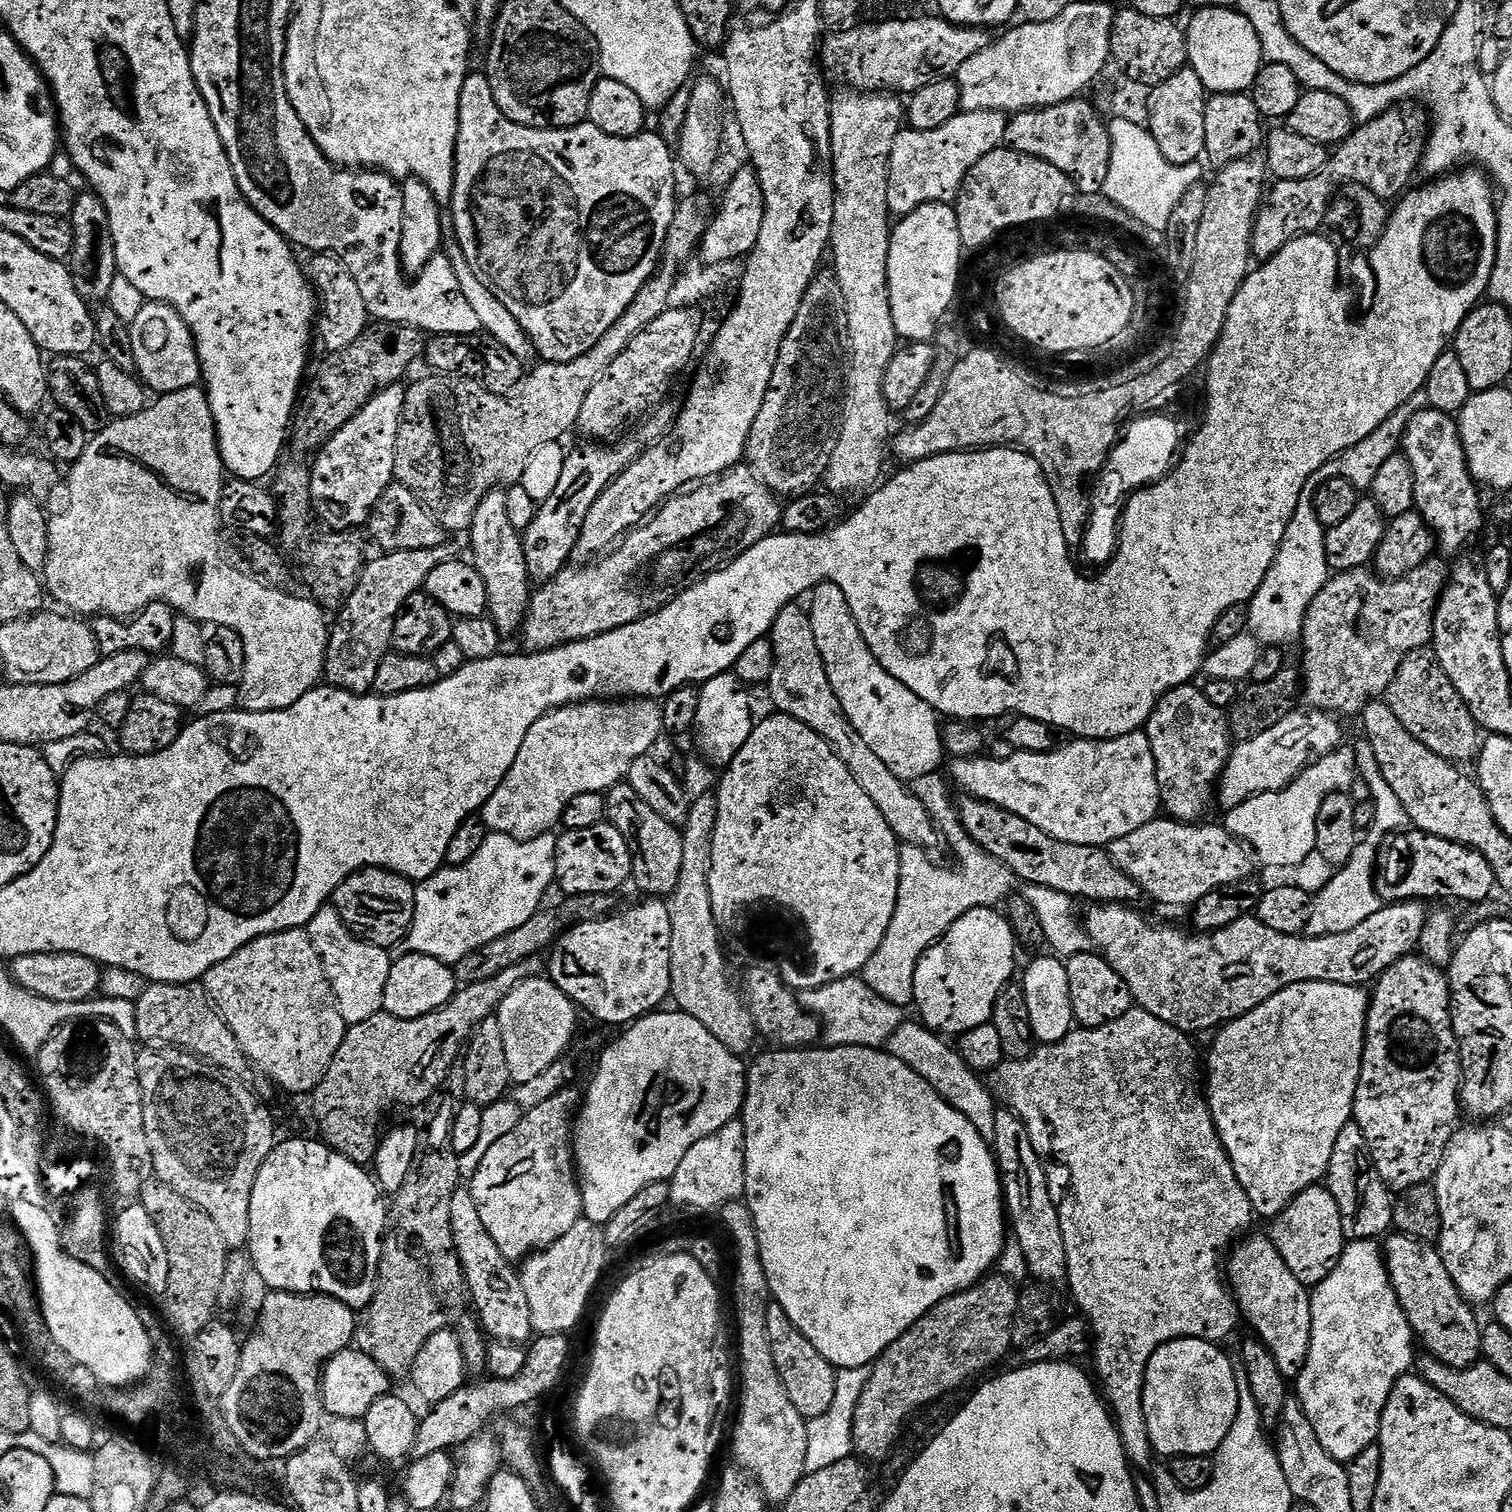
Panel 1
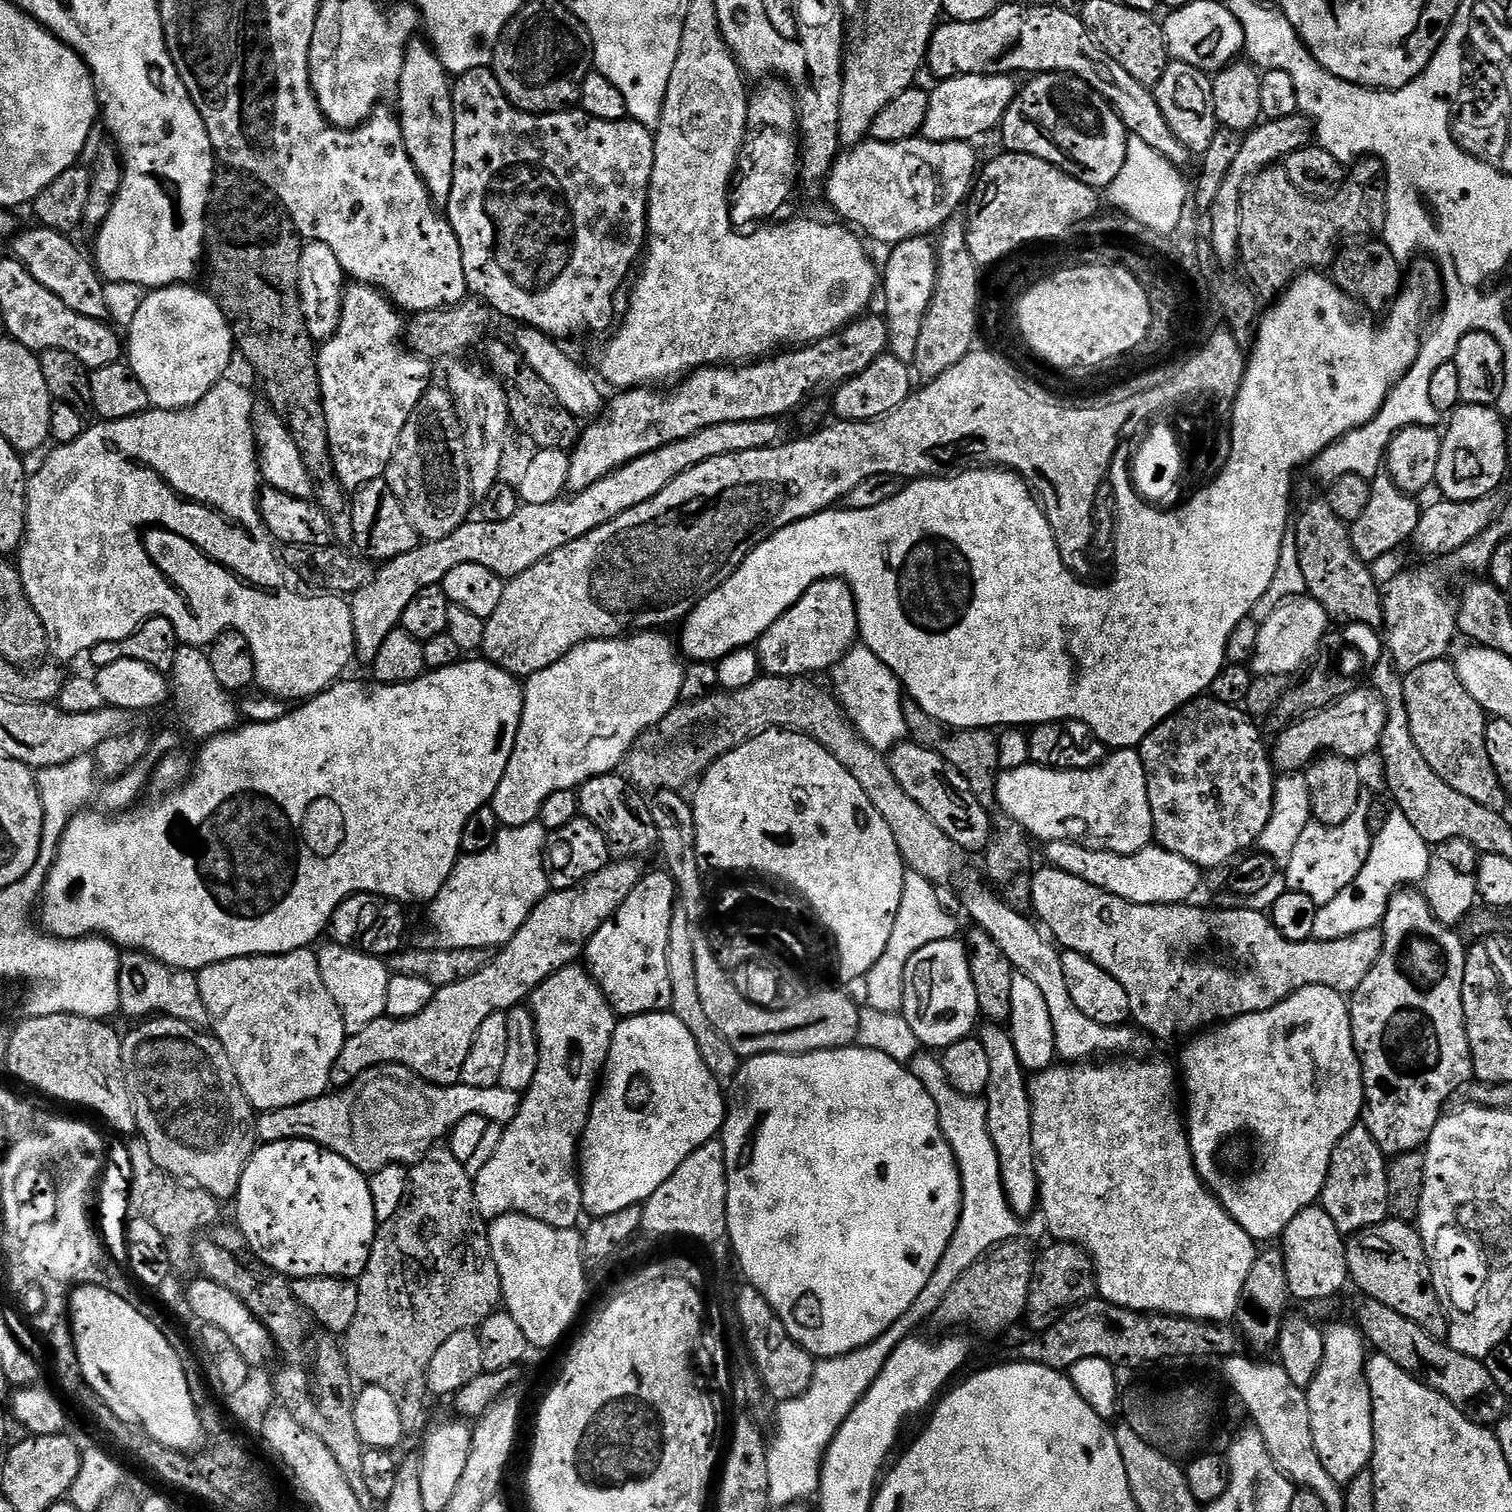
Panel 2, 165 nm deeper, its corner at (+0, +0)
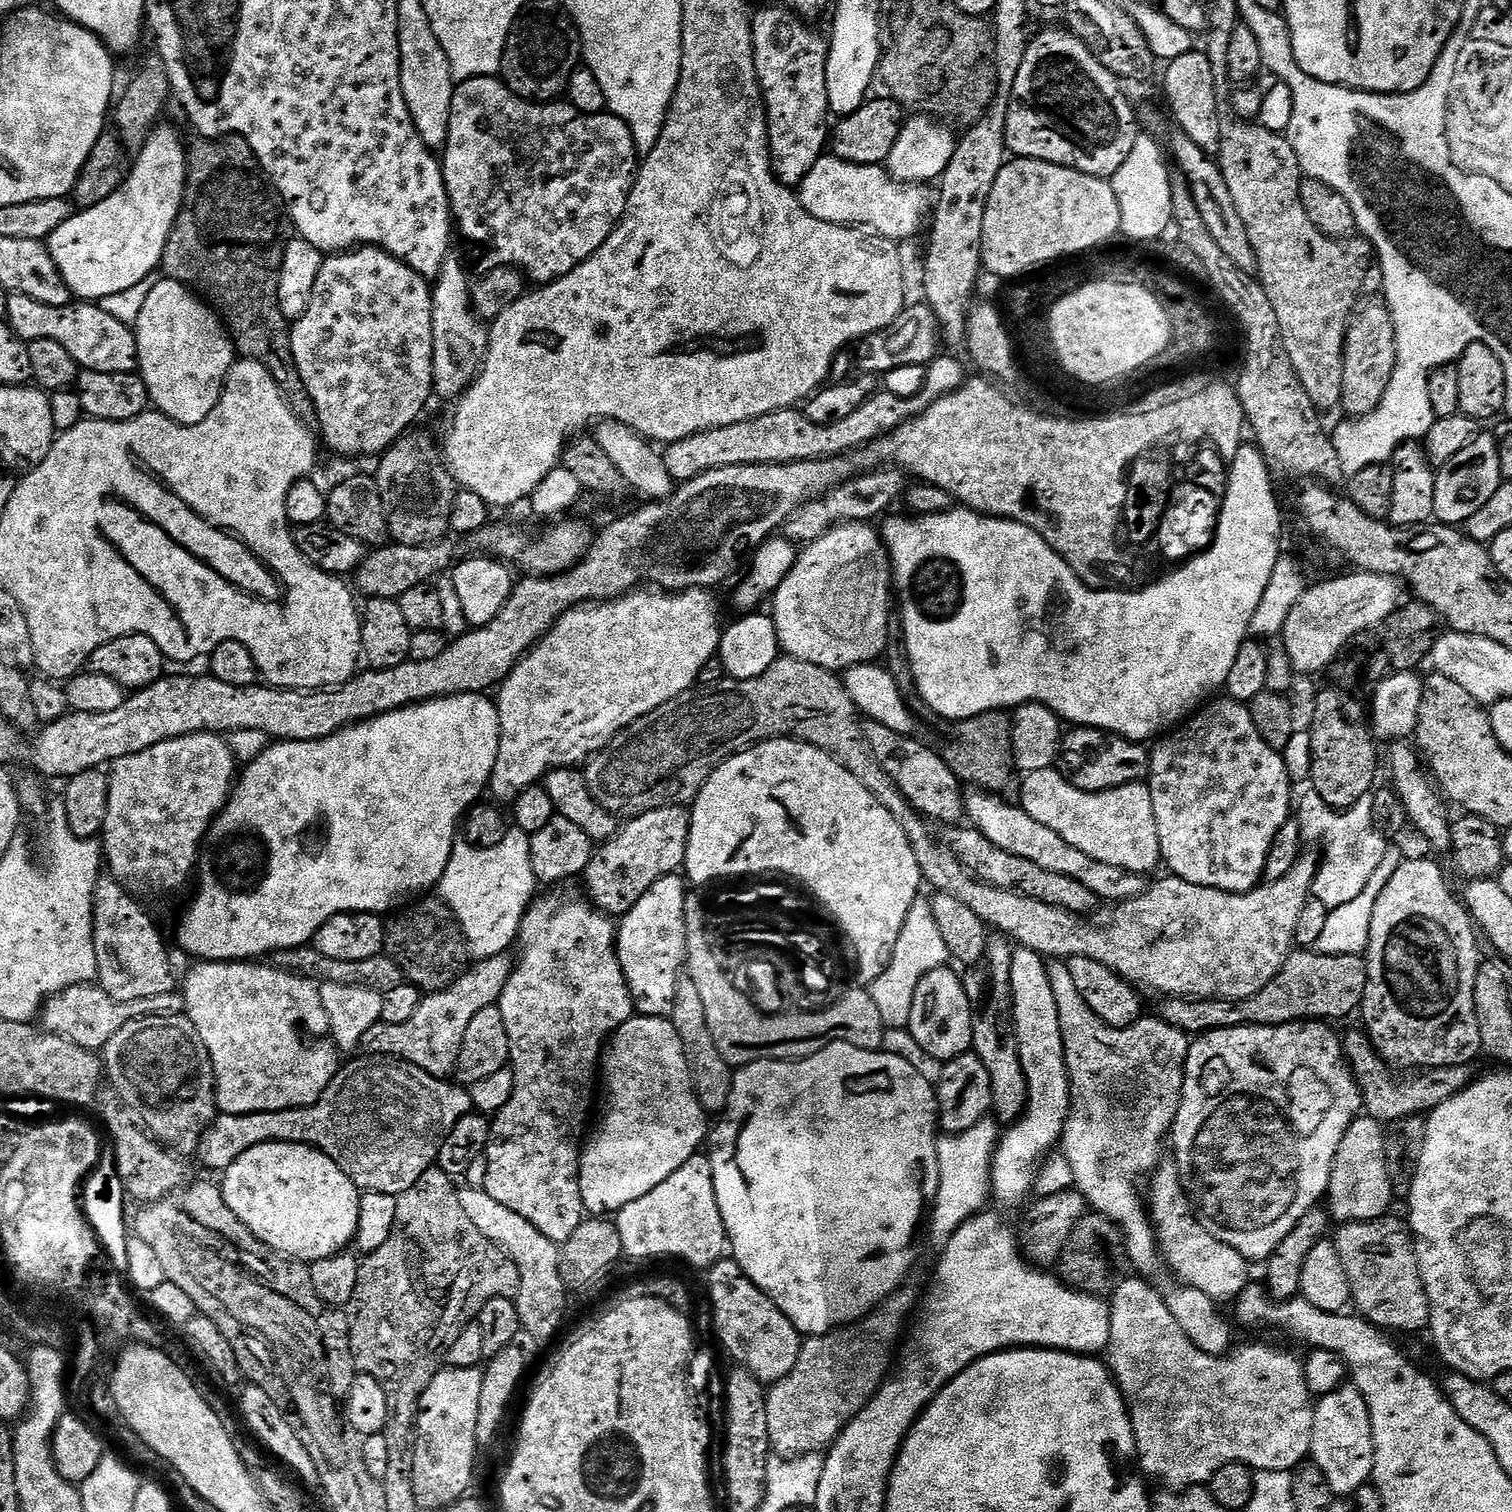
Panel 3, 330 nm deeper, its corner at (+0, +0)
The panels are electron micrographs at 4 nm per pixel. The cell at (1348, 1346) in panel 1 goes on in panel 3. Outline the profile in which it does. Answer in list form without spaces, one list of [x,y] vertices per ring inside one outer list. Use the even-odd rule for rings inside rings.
[[[1343,1391],[1332,1392],[1328,1396],[1319,1397],[1316,1404],[1316,1417],[1314,1418],[1314,1438],[1312,1439],[1311,1463],[1316,1463],[1319,1475],[1330,1482],[1333,1497],[1348,1498],[1351,1492],[1359,1493],[1372,1479],[1374,1466],[1374,1438],[1372,1437],[1372,1423],[1368,1407],[1359,1394],[1344,1396]]]

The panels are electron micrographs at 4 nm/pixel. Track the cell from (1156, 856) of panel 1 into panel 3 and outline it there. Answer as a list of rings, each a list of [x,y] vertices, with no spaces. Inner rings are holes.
[[[976,790],[965,799],[964,810],[971,827],[994,842],[998,850],[1006,850],[1006,854],[1018,854],[1018,858],[1026,858],[1026,862],[1034,862],[1034,866],[1042,866],[1042,870],[1074,878],[1074,882],[1082,882],[1082,886],[1086,886],[1086,890],[1090,890],[1101,901],[1129,900],[1145,890],[1146,880],[1141,873],[1127,872],[1118,866],[1106,866],[1106,862],[1098,862],[1090,858],[1090,854],[1082,854],[1082,850],[1070,846],[1062,834],[1054,834],[1054,830],[1050,830],[1050,826],[1042,826],[1042,822],[1034,822],[1034,818],[1030,818],[1030,814],[1026,814],[1019,803],[1001,800],[990,792]]]

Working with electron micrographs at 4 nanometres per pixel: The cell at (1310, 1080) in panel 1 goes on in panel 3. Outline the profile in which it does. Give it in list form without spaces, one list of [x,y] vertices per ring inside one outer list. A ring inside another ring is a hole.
[[[1295,1020],[1292,1024],[1276,1026],[1254,1026],[1244,1024],[1241,1028],[1216,1028],[1212,1032],[1197,1035],[1189,1043],[1188,1057],[1184,1063],[1184,1085],[1182,1098],[1178,1106],[1176,1120],[1170,1133],[1170,1148],[1176,1151],[1174,1163],[1180,1171],[1180,1183],[1184,1185],[1188,1199],[1192,1201],[1198,1222],[1206,1230],[1206,1234],[1214,1234],[1218,1242],[1226,1242],[1226,1246],[1234,1246],[1238,1254],[1242,1254],[1249,1262],[1267,1261],[1269,1256],[1282,1246],[1282,1238],[1298,1226],[1298,1222],[1312,1208],[1317,1207],[1325,1199],[1330,1170],[1334,1158],[1338,1154],[1338,1146],[1346,1134],[1346,1130],[1361,1115],[1360,1087],[1352,1076],[1352,1069],[1344,1056],[1341,1037],[1336,1037],[1335,1027],[1318,1020]]]

